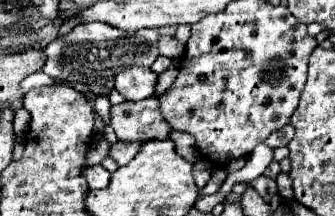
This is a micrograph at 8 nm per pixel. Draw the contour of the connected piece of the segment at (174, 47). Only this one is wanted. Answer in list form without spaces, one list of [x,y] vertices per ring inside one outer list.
[[[161,36],[158,42],[161,55],[177,60],[185,53],[185,45],[181,45],[173,36]]]

